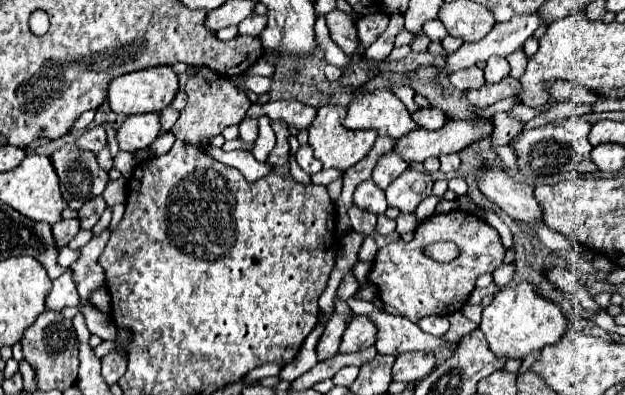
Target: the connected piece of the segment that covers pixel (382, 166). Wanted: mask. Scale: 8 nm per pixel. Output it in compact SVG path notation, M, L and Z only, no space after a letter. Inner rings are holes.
M389 151L375 165L375 169L373 169L373 181L375 181L375 185L379 189L385 191L389 187L389 183L395 181L405 169L407 169L405 161L401 161L401 157L395 157L395 153Z

